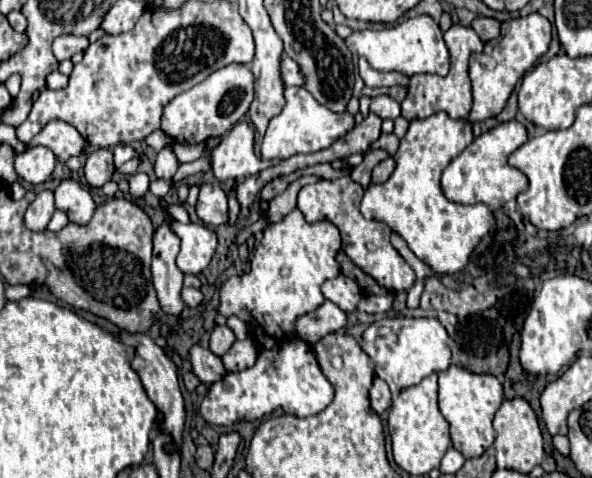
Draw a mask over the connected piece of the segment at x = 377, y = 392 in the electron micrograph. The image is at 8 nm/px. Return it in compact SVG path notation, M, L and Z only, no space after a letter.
M374 378L374 386L370 390L370 404L376 414L382 414L384 410L390 408L390 390L388 384L380 378Z

